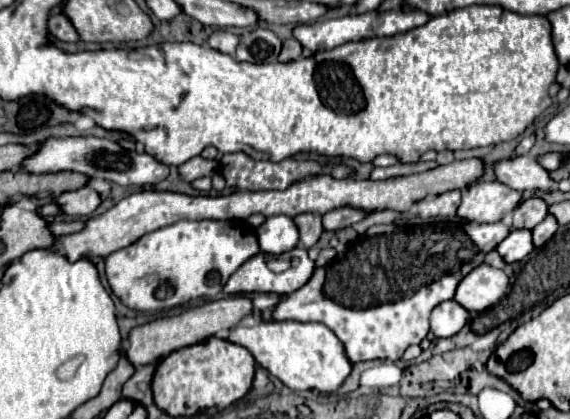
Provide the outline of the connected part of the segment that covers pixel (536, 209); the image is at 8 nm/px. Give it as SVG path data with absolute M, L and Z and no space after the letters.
M541 198L523 200L517 210L513 210L513 226L533 230L547 216L547 204Z

